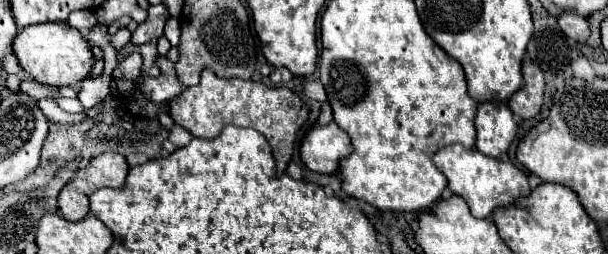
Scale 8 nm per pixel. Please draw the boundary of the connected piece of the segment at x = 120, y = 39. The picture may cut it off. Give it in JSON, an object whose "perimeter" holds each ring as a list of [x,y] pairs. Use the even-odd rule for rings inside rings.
{"perimeter":[[[119,28],[117,34],[111,36],[111,44],[115,46],[115,50],[121,50],[129,42],[129,38],[131,38],[131,32],[127,28]]]}

